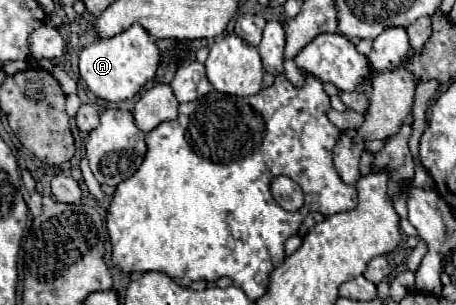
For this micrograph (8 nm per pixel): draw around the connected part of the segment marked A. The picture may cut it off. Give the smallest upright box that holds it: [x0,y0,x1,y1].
[79,25,159,103]

